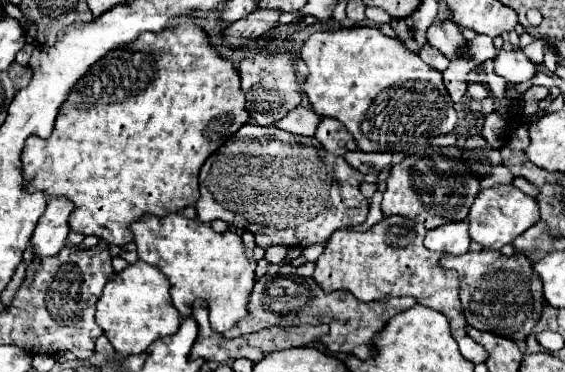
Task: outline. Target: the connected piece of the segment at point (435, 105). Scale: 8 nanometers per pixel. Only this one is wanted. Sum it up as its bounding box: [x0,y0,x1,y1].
[300,27,456,153]

